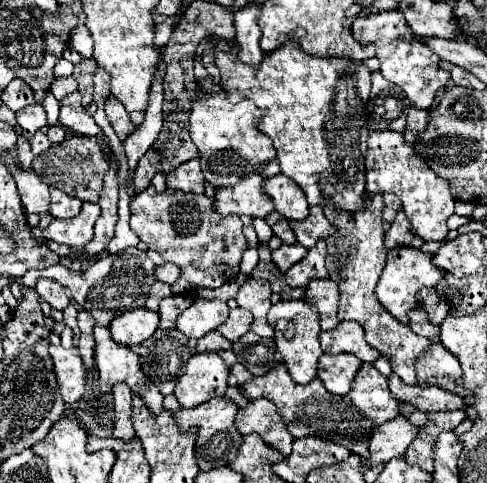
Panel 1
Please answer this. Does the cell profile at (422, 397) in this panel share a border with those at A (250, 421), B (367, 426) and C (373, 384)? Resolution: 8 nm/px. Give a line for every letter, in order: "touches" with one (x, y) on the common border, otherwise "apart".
A: apart
B: apart
C: touches (391, 391)

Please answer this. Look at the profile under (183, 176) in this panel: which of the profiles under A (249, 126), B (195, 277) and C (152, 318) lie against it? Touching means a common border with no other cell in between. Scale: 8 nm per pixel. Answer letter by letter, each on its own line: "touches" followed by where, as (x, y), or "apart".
A: touches (201, 169)
B: touches (185, 191)
C: apart

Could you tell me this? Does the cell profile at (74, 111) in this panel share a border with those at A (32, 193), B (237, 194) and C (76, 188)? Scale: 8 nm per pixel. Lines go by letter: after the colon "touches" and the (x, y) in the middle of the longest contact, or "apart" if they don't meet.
A: apart
B: apart
C: touches (87, 135)

